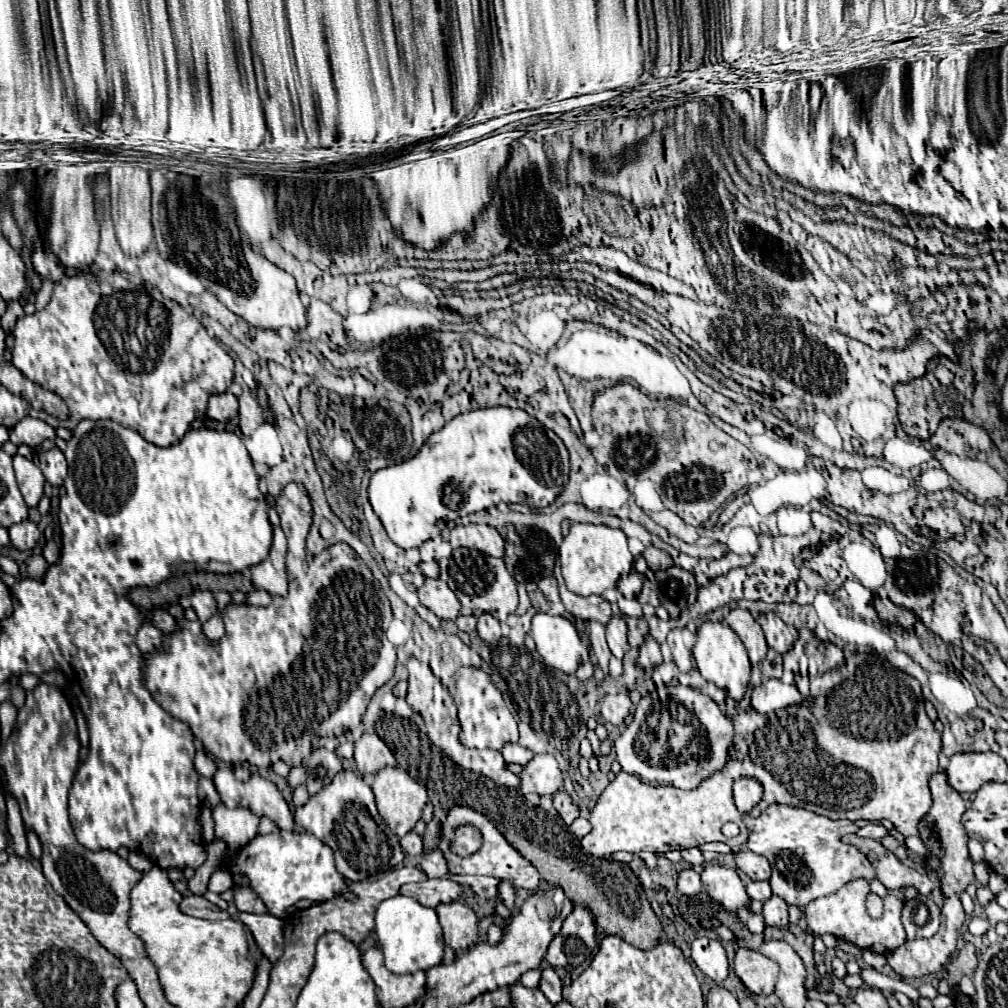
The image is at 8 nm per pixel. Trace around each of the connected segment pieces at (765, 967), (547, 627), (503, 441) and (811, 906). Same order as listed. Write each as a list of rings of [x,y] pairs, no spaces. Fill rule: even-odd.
[[[738,949],[734,955],[734,973],[756,995],[772,995],[778,979],[778,965],[758,951]]]
[[[536,613],[532,617],[532,631],[530,633],[536,641],[536,651],[542,655],[544,663],[554,667],[554,669],[560,669],[560,671],[572,675],[572,673],[576,673],[580,663],[588,661],[588,647],[580,641],[576,627],[564,617],[552,617],[548,613]]]
[[[490,407],[490,409],[476,409],[476,411],[470,411],[470,413],[462,413],[462,415],[458,415],[458,417],[454,417],[452,421],[448,421],[440,431],[436,431],[436,433],[432,433],[428,439],[426,439],[426,443],[424,443],[424,447],[420,449],[420,453],[416,455],[416,457],[412,457],[410,461],[404,461],[404,463],[400,463],[400,465],[396,465],[396,467],[386,467],[386,469],[380,469],[380,471],[376,471],[374,475],[372,475],[372,479],[370,479],[370,487],[368,487],[368,495],[370,495],[370,503],[372,503],[372,507],[374,507],[374,513],[380,517],[380,521],[382,521],[382,525],[384,525],[384,529],[386,529],[386,533],[388,533],[388,537],[398,545],[398,547],[402,547],[402,549],[412,549],[412,547],[420,547],[424,541],[428,541],[428,539],[432,539],[434,535],[438,535],[442,529],[440,529],[440,525],[442,525],[442,521],[446,523],[448,519],[450,519],[450,515],[456,515],[456,517],[464,517],[464,515],[470,515],[470,513],[476,513],[476,511],[482,511],[482,509],[488,509],[490,505],[496,505],[496,503],[500,503],[500,501],[504,501],[504,503],[522,503],[522,505],[530,505],[530,507],[548,507],[550,503],[554,503],[554,499],[562,493],[562,489],[564,489],[564,485],[568,483],[568,473],[570,473],[570,461],[568,461],[568,451],[566,451],[566,447],[564,447],[564,443],[562,443],[562,439],[558,437],[558,443],[556,443],[556,439],[550,435],[548,437],[548,433],[546,433],[546,429],[544,429],[544,425],[540,425],[540,421],[536,421],[532,415],[528,415],[526,411],[522,411],[522,409],[510,409],[510,407]],[[516,437],[518,437],[518,443],[520,443],[520,447],[532,447],[532,469],[530,469],[530,465],[528,465],[528,457],[524,457],[524,455],[528,455],[528,453],[518,453],[516,451]]]
[[[854,879],[850,883],[846,883],[844,887],[840,887],[836,893],[820,897],[816,901],[810,901],[804,907],[804,917],[808,923],[808,931],[812,935],[824,935],[830,933],[836,939],[844,939],[850,941],[862,949],[872,949],[876,953],[892,953],[894,949],[898,949],[904,941],[906,941],[906,933],[900,921],[900,913],[902,913],[902,899],[896,897],[894,893],[888,893],[884,899],[884,915],[882,919],[872,919],[866,911],[866,895],[870,893],[870,885],[864,879]]]

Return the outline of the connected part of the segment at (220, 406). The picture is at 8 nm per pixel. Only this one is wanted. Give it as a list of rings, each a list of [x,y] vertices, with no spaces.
[[[226,391],[222,395],[212,395],[208,401],[208,417],[216,421],[230,421],[238,415],[238,399]]]

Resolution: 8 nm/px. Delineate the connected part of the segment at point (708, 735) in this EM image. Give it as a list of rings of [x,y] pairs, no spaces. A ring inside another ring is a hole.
[[[672,685],[666,687],[666,699],[642,697],[636,705],[636,713],[628,729],[616,739],[616,759],[628,775],[638,777],[646,785],[674,785],[678,789],[694,789],[700,781],[720,771],[728,763],[728,751],[732,747],[734,729],[732,719],[704,693]],[[688,711],[688,717],[650,717],[652,713]]]

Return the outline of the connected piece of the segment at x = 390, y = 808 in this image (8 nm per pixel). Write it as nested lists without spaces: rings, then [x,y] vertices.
[[[384,767],[380,773],[376,773],[372,791],[376,795],[376,805],[378,805],[382,819],[388,823],[392,833],[398,837],[404,837],[408,831],[414,829],[414,825],[422,817],[422,811],[428,803],[426,787],[418,785],[404,769],[398,769],[398,767]]]

